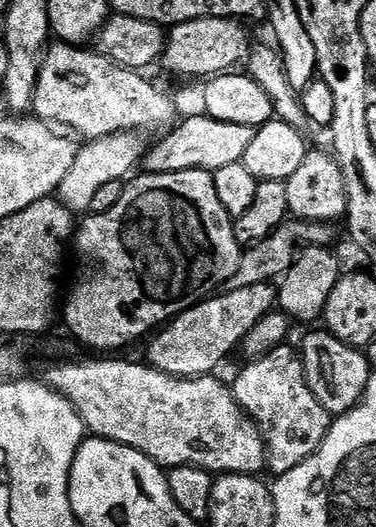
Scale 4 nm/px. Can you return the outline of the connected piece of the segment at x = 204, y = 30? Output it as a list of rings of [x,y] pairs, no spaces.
[[[207,16],[177,24],[167,33],[162,65],[170,75],[189,76],[192,80],[199,76],[223,76],[247,61],[248,53],[254,47],[254,41],[248,37],[248,28],[247,23],[226,16]]]

